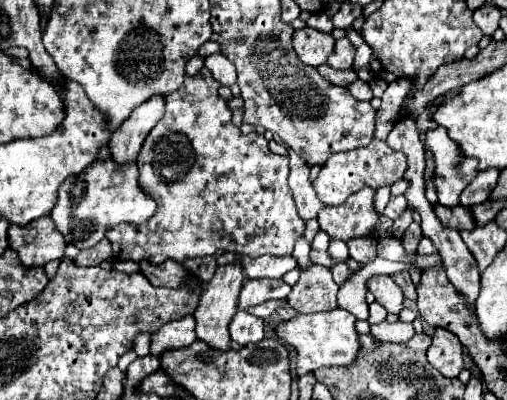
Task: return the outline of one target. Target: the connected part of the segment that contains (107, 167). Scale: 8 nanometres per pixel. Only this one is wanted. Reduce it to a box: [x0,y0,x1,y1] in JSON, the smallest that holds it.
[50,157,156,249]

